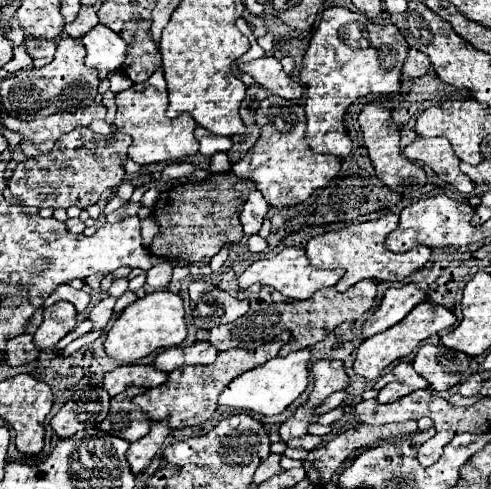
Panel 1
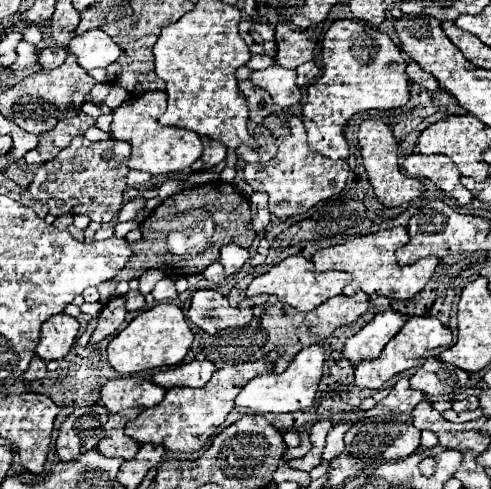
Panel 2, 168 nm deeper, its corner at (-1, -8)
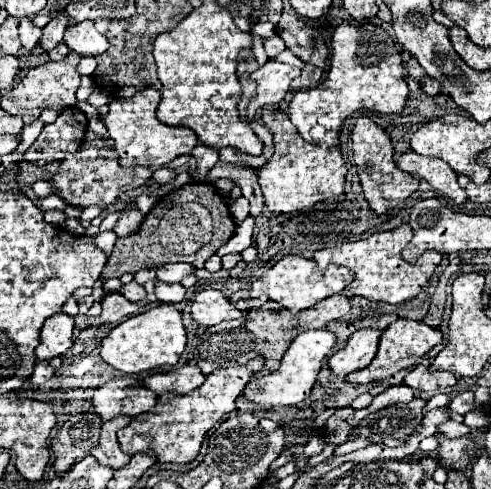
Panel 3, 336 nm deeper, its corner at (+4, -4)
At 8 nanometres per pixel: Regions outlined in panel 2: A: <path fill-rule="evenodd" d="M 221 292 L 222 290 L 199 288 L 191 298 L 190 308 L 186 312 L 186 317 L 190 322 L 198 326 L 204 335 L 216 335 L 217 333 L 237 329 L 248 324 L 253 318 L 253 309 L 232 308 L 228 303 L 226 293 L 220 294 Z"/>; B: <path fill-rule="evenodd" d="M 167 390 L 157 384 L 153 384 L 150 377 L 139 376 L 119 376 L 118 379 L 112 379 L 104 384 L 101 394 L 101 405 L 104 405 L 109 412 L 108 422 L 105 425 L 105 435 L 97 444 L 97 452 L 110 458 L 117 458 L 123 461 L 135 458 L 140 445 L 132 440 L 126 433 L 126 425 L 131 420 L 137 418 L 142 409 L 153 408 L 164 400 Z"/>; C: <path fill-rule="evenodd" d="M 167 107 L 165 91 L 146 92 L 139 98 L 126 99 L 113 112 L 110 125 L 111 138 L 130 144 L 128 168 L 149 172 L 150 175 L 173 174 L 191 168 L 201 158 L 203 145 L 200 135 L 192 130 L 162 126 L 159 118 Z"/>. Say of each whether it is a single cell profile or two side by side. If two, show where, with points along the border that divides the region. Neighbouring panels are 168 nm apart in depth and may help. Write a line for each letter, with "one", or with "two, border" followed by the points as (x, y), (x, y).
A: one
B: two, border (141, 409), (137, 406), (128, 407), (109, 415)
C: one

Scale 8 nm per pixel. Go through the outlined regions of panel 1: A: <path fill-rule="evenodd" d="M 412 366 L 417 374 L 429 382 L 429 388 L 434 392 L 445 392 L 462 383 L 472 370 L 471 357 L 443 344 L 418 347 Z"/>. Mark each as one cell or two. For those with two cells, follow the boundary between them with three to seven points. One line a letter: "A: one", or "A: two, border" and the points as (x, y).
A: one

